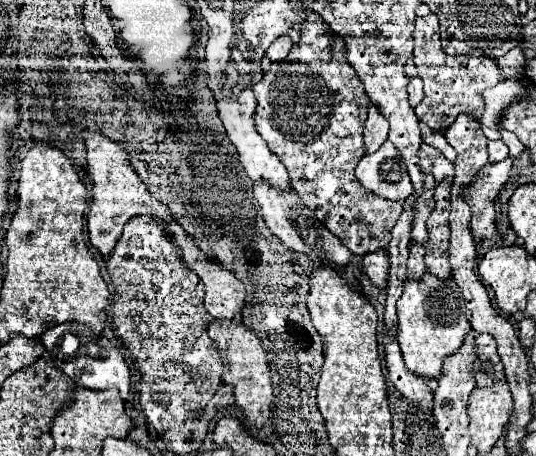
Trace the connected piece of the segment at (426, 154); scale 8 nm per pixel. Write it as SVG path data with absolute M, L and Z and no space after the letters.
M422 144L418 148L418 158L420 158L420 170L424 174L432 174L436 178L436 182L442 182L448 176L454 176L454 164L450 160L446 160L442 156L442 152L438 152L436 148Z

